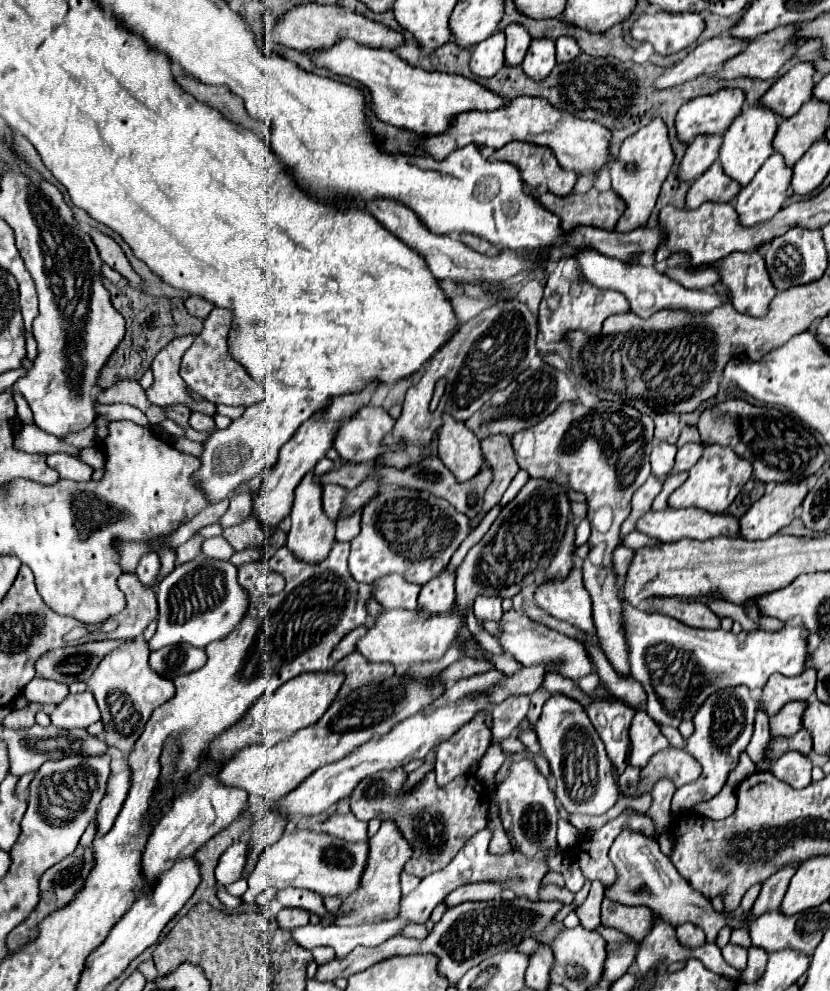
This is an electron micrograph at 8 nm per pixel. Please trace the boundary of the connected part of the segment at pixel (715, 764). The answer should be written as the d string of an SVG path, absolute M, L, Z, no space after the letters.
M734 686L734 688L720 688L708 700L698 708L696 716L692 718L696 730L694 734L686 740L686 752L700 762L702 766L702 776L676 790L672 798L672 810L676 814L690 810L694 804L706 802L712 796L716 796L724 782L728 772L736 766L738 754L746 748L752 728L754 728L754 712L756 712L756 702L750 696L750 690L746 686Z

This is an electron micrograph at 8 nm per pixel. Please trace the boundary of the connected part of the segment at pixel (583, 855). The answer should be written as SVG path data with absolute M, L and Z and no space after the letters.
M620 814L612 822L604 824L600 830L586 832L576 846L576 860L580 862L584 876L590 880L602 880L604 888L612 884L612 880L616 880L616 872L612 868L612 862L608 860L608 850L616 836L624 830L624 826L642 830L646 836L654 836L652 822L644 814L640 816Z

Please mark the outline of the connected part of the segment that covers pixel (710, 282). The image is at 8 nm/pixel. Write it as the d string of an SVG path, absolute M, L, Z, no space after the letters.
M664 268L662 270L666 276L670 276L672 280L676 280L678 284L686 286L686 288L696 288L696 290L706 290L710 286L714 286L720 278L716 274L716 270L696 270L696 272L690 272L690 270L676 270L676 268Z

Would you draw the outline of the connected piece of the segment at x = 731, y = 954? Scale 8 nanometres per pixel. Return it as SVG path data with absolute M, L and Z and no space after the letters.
M726 944L724 948L722 948L722 956L724 956L724 960L730 964L730 966L734 966L736 970L744 970L744 964L746 964L746 948L742 948L742 946L736 946L736 944Z

